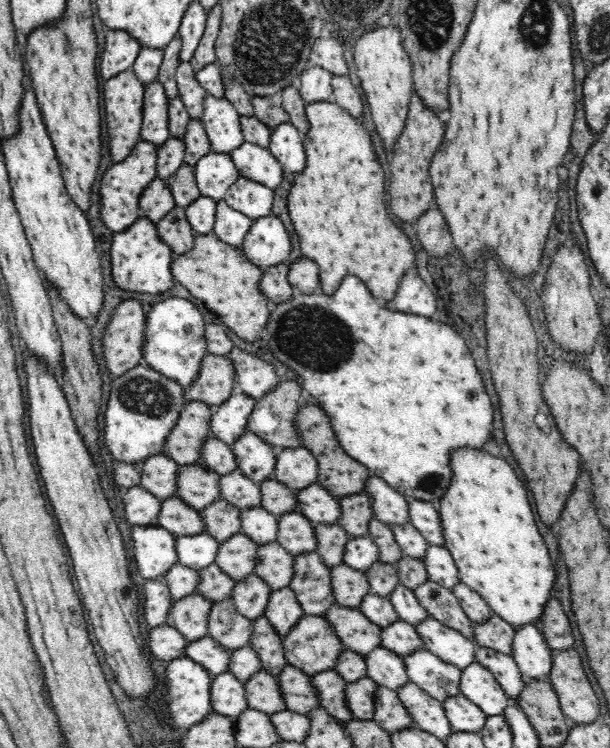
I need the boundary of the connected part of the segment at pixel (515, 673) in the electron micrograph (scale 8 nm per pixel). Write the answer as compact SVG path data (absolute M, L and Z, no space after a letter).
M479 646L474 652L474 658L495 676L495 679L505 690L510 704L521 710L517 701L520 692L524 690L525 679L521 676L520 669L512 655L508 656L503 652L496 652L491 648Z

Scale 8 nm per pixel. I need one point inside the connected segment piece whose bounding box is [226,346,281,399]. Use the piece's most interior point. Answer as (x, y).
(256, 377)

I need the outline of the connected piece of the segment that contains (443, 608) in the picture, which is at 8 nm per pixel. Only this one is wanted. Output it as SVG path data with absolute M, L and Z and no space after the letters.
M432 580L416 586L413 591L418 602L432 617L439 620L444 626L462 632L464 636L468 637L468 640L474 642L472 621L460 606L453 591Z

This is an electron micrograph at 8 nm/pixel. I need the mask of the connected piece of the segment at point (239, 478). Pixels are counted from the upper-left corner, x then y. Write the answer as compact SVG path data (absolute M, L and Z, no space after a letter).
M234 470L224 476L220 475L221 499L238 509L261 508L260 484Z

